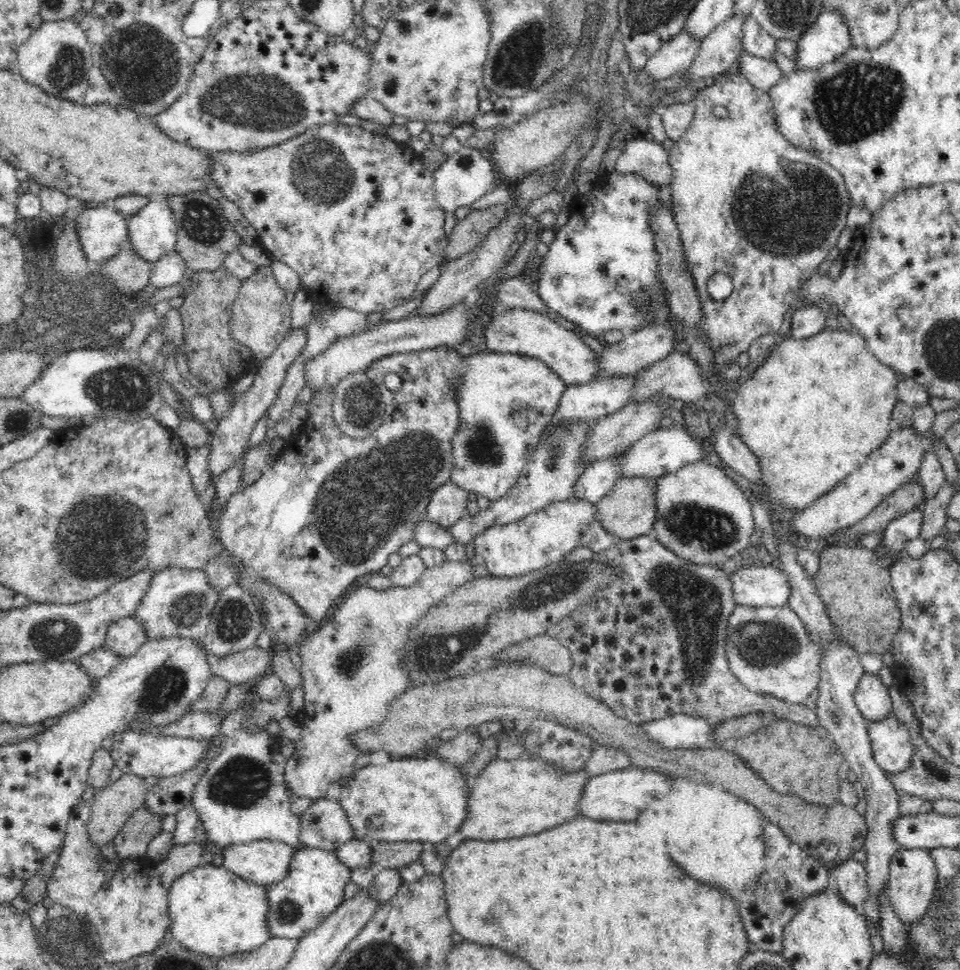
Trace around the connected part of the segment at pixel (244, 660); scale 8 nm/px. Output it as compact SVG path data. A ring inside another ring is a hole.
M257 644L242 652L228 654L224 658L216 658L213 654L207 654L207 651L204 653L210 663L211 674L232 685L252 684L270 672L271 653Z

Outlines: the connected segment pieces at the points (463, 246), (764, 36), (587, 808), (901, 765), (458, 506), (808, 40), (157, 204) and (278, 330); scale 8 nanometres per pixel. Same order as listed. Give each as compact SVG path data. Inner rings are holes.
M490 205L486 209L476 209L462 220L456 220L452 228L452 234L449 236L446 254L443 260L453 261L463 257L470 252L483 238L486 233L494 228L507 215L507 207L504 205Z
M748 17L743 25L743 50L764 58L764 60L774 61L778 54L777 41L766 30L758 25L758 21Z
M636 765L627 766L622 770L590 776L582 796L580 796L580 812L582 816L594 820L614 820L614 822L632 822L636 816L646 810L650 800L668 794L668 782L672 778L658 774L652 769L640 769Z
M889 715L870 722L868 734L875 762L885 773L898 774L910 766L916 755L915 735L905 723Z
M452 480L440 486L430 498L427 520L444 527L456 525L467 514L469 493Z
M823 10L798 44L794 60L798 70L816 70L834 62L853 46L844 16L834 10Z
M168 199L152 200L128 218L128 236L138 256L151 264L174 251L177 226Z
M257 267L256 272L243 282L240 292L232 306L232 318L230 318L230 335L240 345L246 345L254 358L253 367L260 366L259 360L263 362L280 346L286 334L291 330L291 306L286 301L286 293L280 289L273 275L272 267Z

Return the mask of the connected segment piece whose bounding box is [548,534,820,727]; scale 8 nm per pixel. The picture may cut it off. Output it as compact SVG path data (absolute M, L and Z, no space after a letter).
M649 534L641 537L632 538L630 540L617 539L615 544L604 553L594 554L594 561L606 563L610 567L614 567L618 571L618 578L610 582L610 586L598 590L588 602L584 602L576 611L565 617L556 626L552 627L548 633L550 636L557 638L560 644L567 646L570 649L573 665L569 672L570 680L574 686L582 689L588 696L594 700L605 704L616 716L633 722L637 725L668 718L669 716L682 713L696 718L706 718L708 723L720 724L725 719L739 717L745 714L764 712L776 715L776 718L792 721L793 723L804 724L808 727L820 725L817 717L816 709L810 709L806 705L788 704L782 700L778 700L771 696L760 695L750 692L731 671L729 660L726 654L727 645L727 626L730 616L733 614L736 606L734 601L734 589L732 589L732 581L726 576L719 566L709 564L699 565L692 563L666 549L655 535Z

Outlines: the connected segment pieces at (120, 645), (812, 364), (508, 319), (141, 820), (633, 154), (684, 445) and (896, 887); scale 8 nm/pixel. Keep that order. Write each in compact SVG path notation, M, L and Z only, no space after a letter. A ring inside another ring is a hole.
M132 615L120 618L108 628L105 645L116 655L126 658L133 655L148 640L144 626Z
M824 327L811 337L795 339L793 336L779 342L773 350L765 355L762 366L759 366L750 379L746 380L737 390L737 394L731 398L731 407L738 421L738 431L740 438L748 445L748 448L760 460L762 466L762 476L766 478L761 483L765 499L771 501L771 512L781 513L785 509L796 509L800 512L803 509L814 505L822 496L829 494L838 483L848 478L848 475L856 470L866 457L876 450L890 434L893 429L891 414L899 401L898 389L900 378L896 376L896 371L889 366L882 364L874 353L870 351L866 344L866 339L856 330L846 331L843 329L832 330Z
M524 307L501 309L497 316L489 320L483 334L487 350L538 358L558 374L567 386L586 384L597 377L596 353L582 341L581 333L576 334L567 330L546 314L540 314Z
M145 806L130 815L113 838L117 860L130 861L145 856L148 843L163 830L161 820L164 816L152 814Z
M648 137L624 143L615 170L622 175L640 173L657 187L667 188L672 182L669 150L662 143L648 141Z
M675 425L670 429L661 429L644 435L638 442L622 454L620 460L620 476L624 478L648 478L650 480L662 479L667 474L688 464L702 461L704 448L702 442L692 438L685 428Z
M898 849L890 858L889 877L886 883L885 892L896 915L903 923L917 923L925 915L937 890L938 869L934 857L930 855L928 849Z

